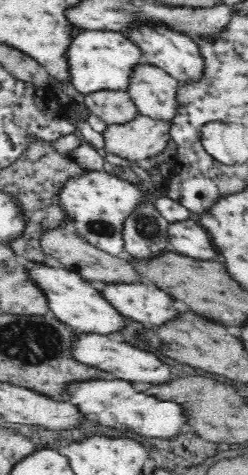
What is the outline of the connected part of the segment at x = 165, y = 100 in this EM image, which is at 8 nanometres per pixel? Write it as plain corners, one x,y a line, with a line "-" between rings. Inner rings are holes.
142,64
132,74
130,88
126,91
131,94
140,114
157,121
172,122
176,118
179,109
180,84
173,76
166,74
164,70
150,64

